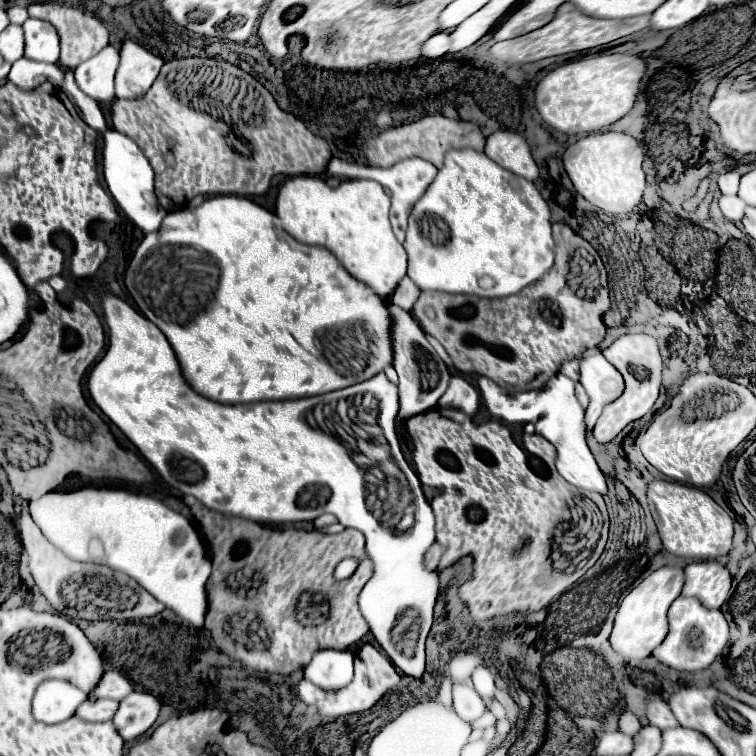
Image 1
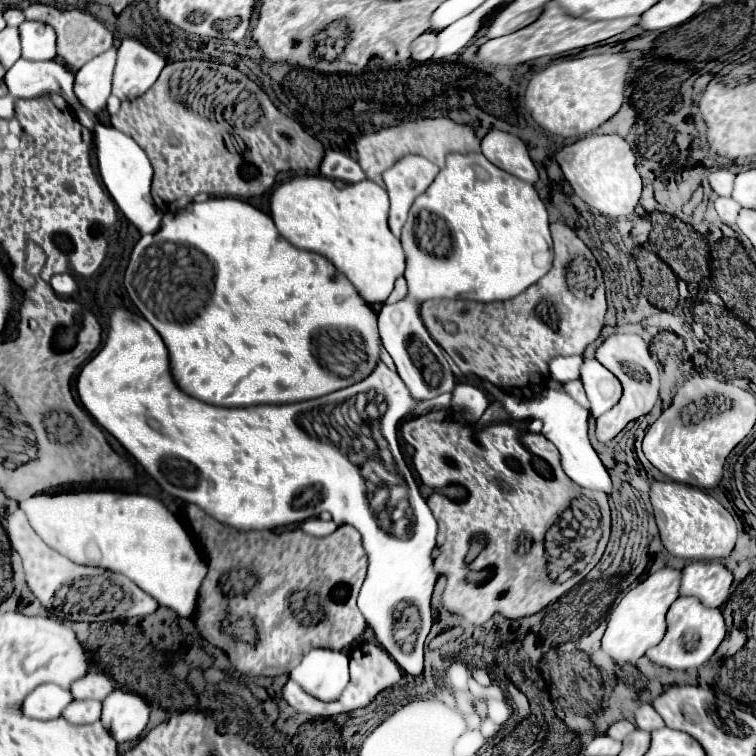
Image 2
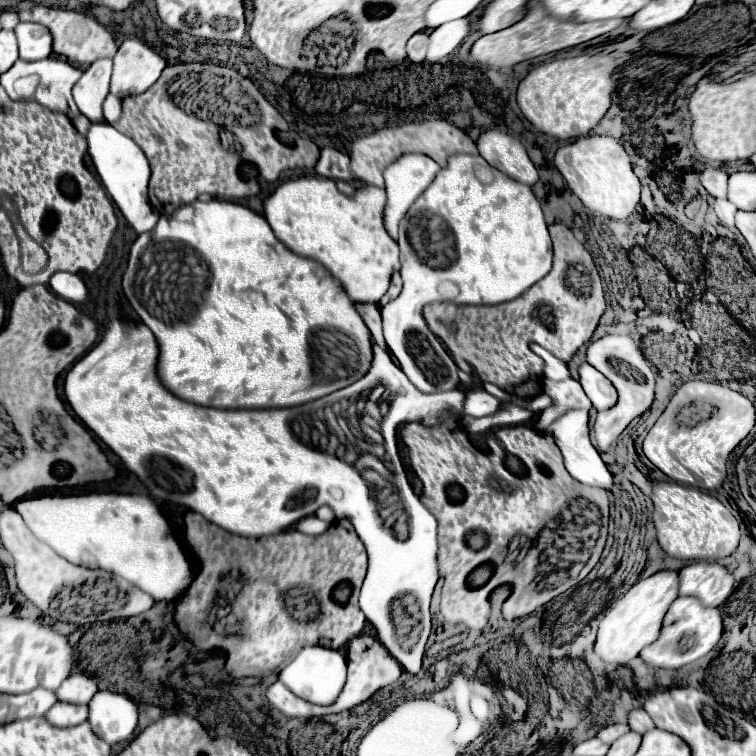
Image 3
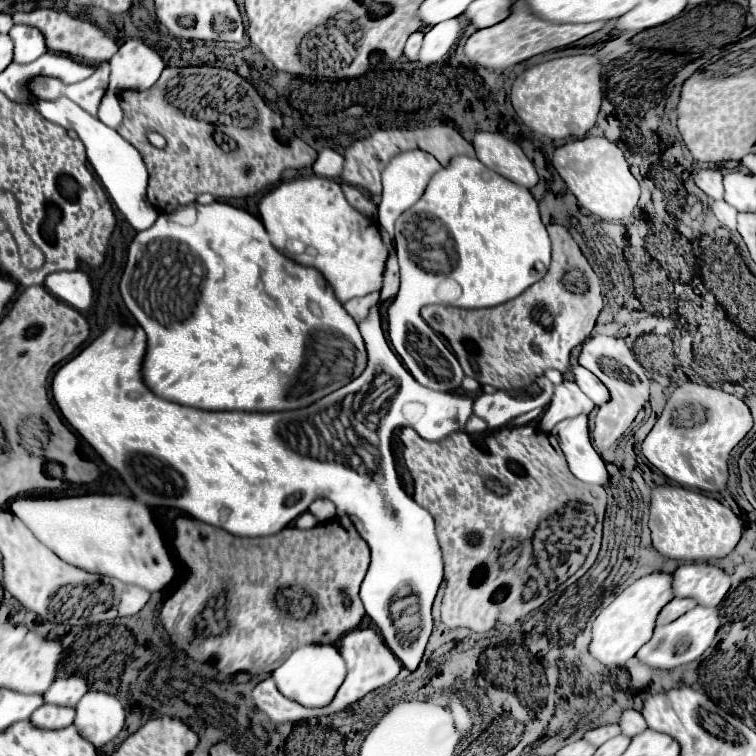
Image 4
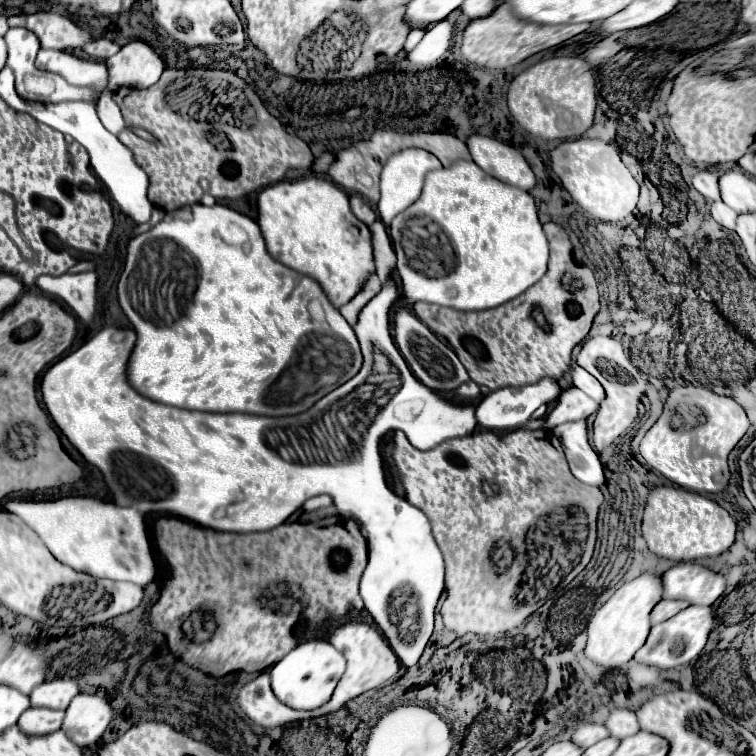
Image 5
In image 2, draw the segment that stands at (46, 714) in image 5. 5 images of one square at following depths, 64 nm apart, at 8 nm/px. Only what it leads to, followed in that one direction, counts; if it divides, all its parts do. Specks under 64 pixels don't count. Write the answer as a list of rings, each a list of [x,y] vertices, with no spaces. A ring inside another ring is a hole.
[[[76,700],[74,704],[70,704],[64,710],[66,720],[74,722],[74,724],[90,724],[90,722],[98,722],[102,714],[102,702],[96,700]]]

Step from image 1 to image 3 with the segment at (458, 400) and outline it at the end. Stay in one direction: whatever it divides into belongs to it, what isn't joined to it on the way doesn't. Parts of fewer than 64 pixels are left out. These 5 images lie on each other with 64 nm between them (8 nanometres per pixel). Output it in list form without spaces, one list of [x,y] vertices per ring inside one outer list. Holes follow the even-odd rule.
[[[466,390],[464,392],[464,412],[466,416],[472,418],[480,418],[480,416],[488,416],[494,414],[498,410],[498,400],[488,394],[486,390]]]

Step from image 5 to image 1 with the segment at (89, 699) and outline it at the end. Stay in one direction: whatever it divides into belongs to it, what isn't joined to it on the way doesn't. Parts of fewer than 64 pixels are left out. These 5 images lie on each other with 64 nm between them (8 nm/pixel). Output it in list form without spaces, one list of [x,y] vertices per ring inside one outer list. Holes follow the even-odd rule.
[[[134,692],[120,700],[120,708],[114,716],[114,726],[124,740],[136,740],[158,718],[162,700],[152,692]]]

